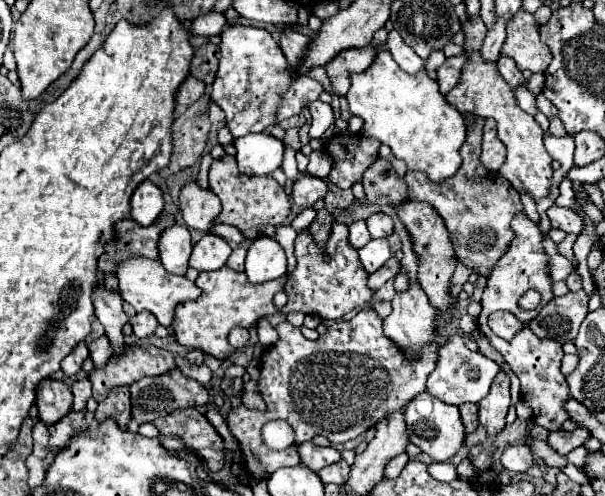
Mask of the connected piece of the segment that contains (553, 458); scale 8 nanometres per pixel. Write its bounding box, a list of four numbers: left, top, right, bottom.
[525,435,567,469]

